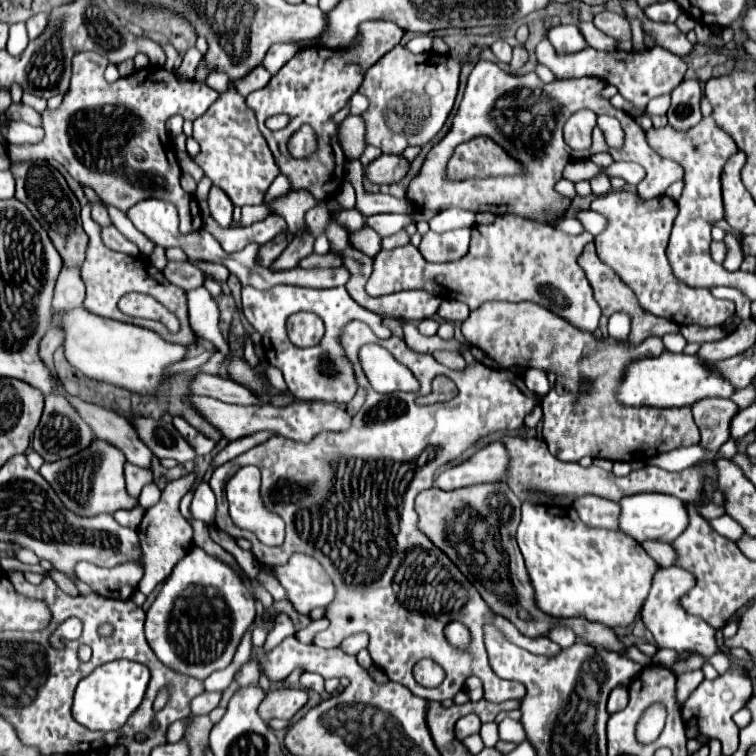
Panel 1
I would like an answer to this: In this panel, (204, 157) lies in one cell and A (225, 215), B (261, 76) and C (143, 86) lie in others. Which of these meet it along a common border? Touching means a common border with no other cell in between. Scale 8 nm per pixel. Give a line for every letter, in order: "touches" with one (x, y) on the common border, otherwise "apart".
A: touches (225, 193)
B: touches (237, 91)
C: touches (208, 107)

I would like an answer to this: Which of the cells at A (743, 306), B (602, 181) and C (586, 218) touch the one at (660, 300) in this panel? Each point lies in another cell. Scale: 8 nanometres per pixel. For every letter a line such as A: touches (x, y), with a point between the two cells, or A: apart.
A: touches (723, 298)
B: touches (605, 194)
C: touches (604, 218)

